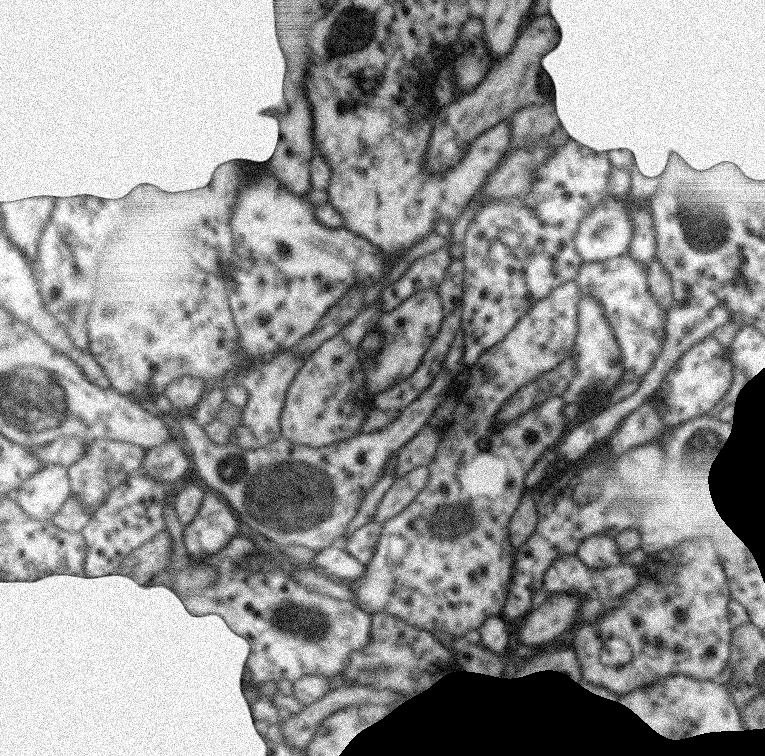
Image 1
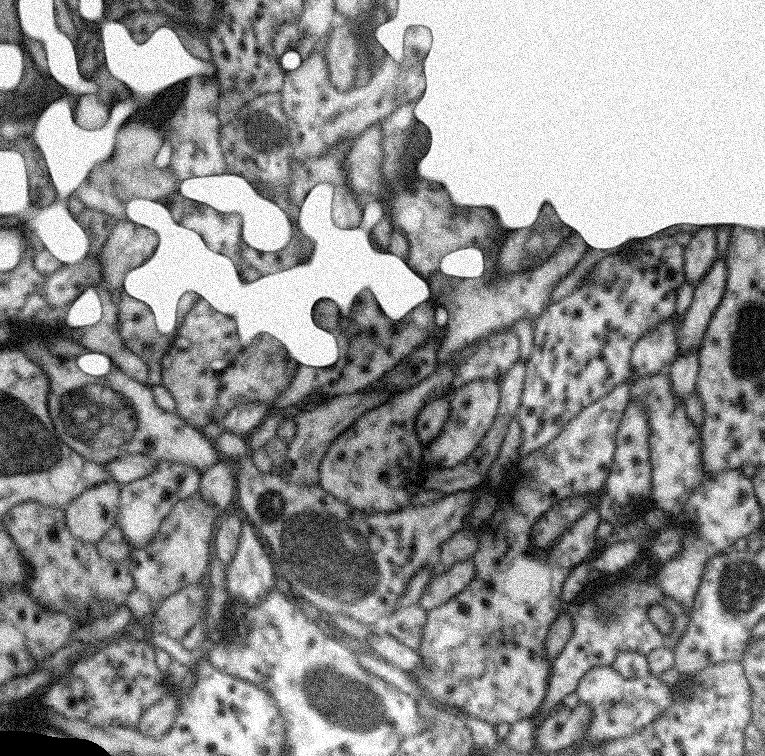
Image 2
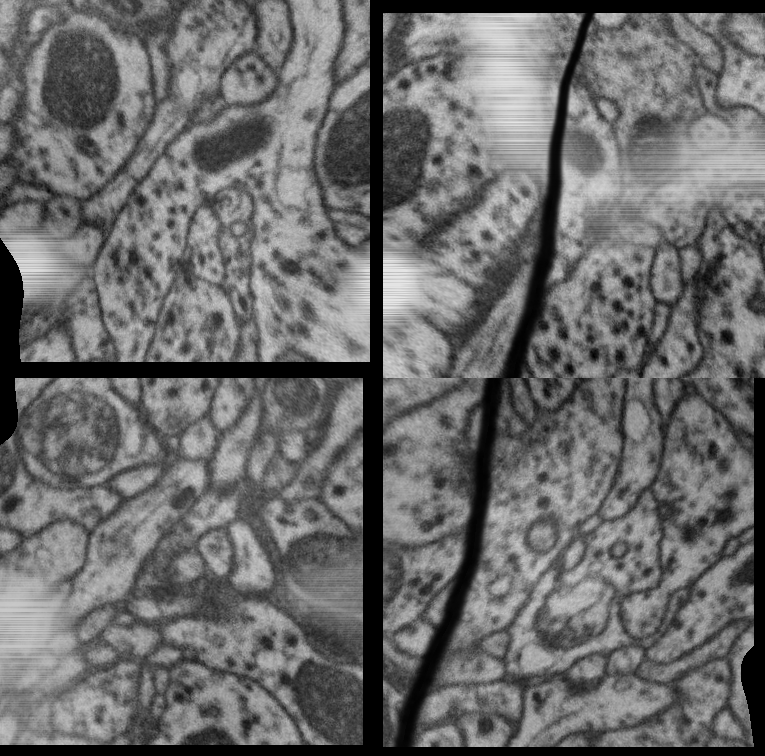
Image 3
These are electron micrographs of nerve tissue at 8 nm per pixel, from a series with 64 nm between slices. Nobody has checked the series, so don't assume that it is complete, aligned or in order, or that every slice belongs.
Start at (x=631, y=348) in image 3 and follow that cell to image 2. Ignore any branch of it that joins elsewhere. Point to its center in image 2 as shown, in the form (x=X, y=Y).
(x=584, y=345)

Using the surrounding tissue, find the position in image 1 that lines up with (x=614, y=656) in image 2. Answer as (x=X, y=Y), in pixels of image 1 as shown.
(x=579, y=546)

